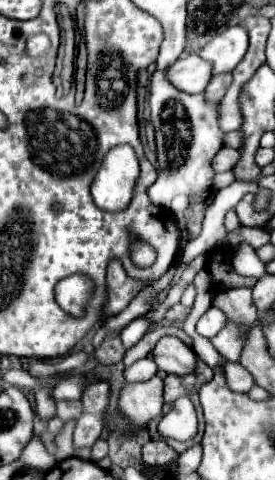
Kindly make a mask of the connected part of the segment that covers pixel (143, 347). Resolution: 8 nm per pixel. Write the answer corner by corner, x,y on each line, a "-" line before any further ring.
158,324
158,326
154,326
152,330
147,332
140,342
125,353
122,360
125,368
128,368
134,362
147,356
163,336
176,336
176,338
180,338
184,344
192,346
192,340
190,340
180,328
176,328
176,326
172,326
172,324
168,324
168,326

